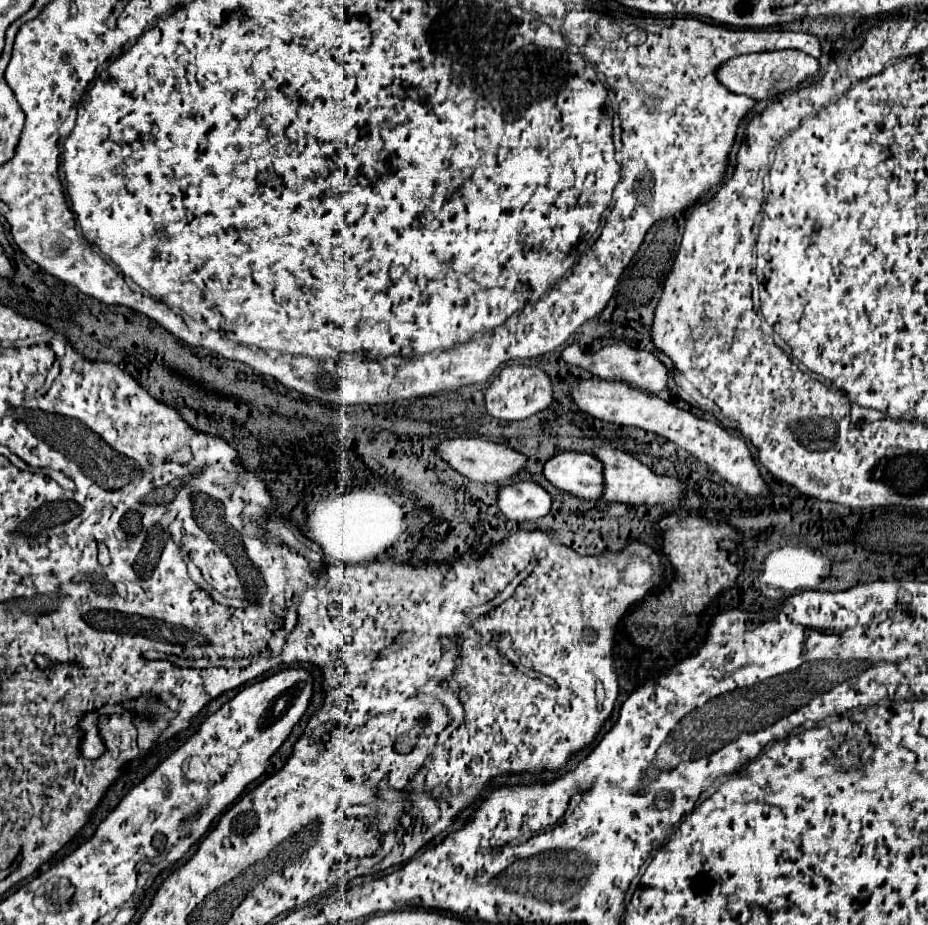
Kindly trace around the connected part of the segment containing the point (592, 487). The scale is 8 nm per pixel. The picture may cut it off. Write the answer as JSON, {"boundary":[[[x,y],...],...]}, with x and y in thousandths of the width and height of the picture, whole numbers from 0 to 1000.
{"boundary":[[[620,488],[602,490],[587,501],[585,514],[594,524],[620,537],[650,537],[650,501],[639,492]]]}

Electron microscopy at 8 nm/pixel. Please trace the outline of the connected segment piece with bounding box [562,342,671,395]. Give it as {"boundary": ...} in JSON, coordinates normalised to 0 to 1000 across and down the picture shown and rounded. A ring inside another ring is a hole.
{"boundary":[[[619,370],[607,378],[606,388],[610,392],[620,394],[637,401],[639,405],[643,405],[648,410],[667,410],[667,412],[673,412],[673,414],[689,418],[689,421],[704,425],[704,427],[719,421],[719,414],[723,410],[721,397],[714,395],[704,382],[682,377],[678,373],[658,373],[658,375],[650,375],[639,384],[628,384],[623,371]]]}

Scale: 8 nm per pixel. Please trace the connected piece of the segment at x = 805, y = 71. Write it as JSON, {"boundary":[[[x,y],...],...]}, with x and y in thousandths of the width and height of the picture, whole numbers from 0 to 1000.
{"boundary":[[[846,53],[829,57],[807,57],[786,64],[781,66],[781,70],[775,72],[773,83],[790,101],[798,101],[811,107],[835,107],[837,103],[861,94],[867,85],[878,83],[880,79],[883,79],[883,66],[878,62],[872,62],[859,53]]]}

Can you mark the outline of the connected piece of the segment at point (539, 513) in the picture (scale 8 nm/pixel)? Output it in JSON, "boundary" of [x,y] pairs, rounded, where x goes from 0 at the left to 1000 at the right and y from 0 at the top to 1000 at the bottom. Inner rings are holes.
{"boundary":[[[559,520],[538,529],[536,546],[546,561],[555,565],[566,565],[592,557],[594,537],[583,524]]]}

